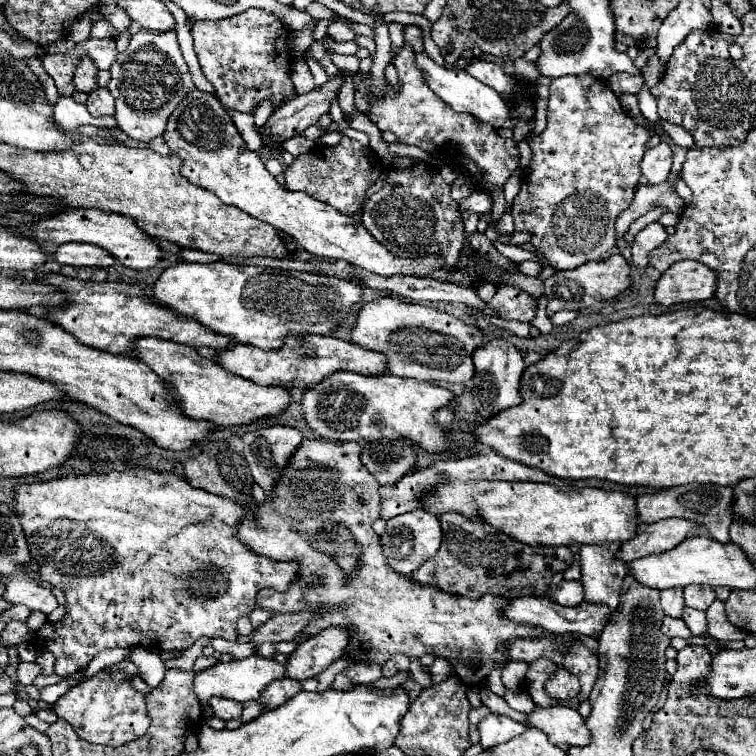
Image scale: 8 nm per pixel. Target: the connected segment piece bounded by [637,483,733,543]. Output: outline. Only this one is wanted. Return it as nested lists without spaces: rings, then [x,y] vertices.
[[[679,485],[663,491],[653,491],[647,495],[637,497],[637,509],[641,515],[641,523],[649,525],[667,517],[685,517],[685,519],[695,519],[703,523],[715,541],[719,543],[729,543],[729,525],[731,525],[731,487],[721,487],[721,485]]]

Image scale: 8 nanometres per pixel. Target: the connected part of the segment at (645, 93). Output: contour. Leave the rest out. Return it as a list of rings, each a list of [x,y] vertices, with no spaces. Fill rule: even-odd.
[[[643,83],[643,87],[639,89],[637,101],[639,101],[639,109],[641,109],[641,113],[647,117],[647,121],[651,121],[653,125],[659,125],[659,123],[661,123],[661,117],[659,117],[659,113],[657,113],[657,101],[655,101],[655,97],[651,95],[647,83]]]

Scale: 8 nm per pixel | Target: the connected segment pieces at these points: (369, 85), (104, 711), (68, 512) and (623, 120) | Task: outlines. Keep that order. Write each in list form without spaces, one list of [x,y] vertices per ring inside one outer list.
[[[403,43],[403,47],[397,51],[393,57],[393,65],[399,73],[399,87],[395,89],[391,83],[385,85],[385,95],[375,97],[373,95],[373,77],[371,73],[355,73],[353,75],[353,85],[359,87],[359,83],[365,85],[367,89],[367,99],[369,99],[369,111],[367,117],[369,121],[379,129],[379,131],[391,131],[397,135],[397,143],[405,145],[415,145],[423,149],[425,153],[437,155],[437,157],[449,157],[453,167],[463,171],[463,163],[455,161],[457,159],[469,159],[473,161],[479,171],[481,171],[481,183],[477,183],[477,189],[487,193],[493,201],[493,193],[489,191],[491,187],[503,189],[507,179],[519,169],[519,149],[515,139],[505,139],[497,133],[495,127],[481,123],[479,119],[467,115],[467,113],[455,113],[441,97],[437,97],[429,85],[423,79],[421,69],[415,63],[415,49],[409,43]]]
[[[99,671],[89,681],[71,687],[63,697],[59,697],[53,703],[53,711],[69,721],[77,735],[89,743],[119,747],[123,743],[135,741],[147,733],[151,719],[147,715],[143,695],[127,683],[129,677],[131,675],[123,671]]]
[[[127,469],[127,471],[109,471],[109,473],[81,473],[81,475],[67,475],[51,481],[39,481],[39,483],[27,483],[15,487],[15,513],[21,519],[29,551],[33,559],[39,565],[39,575],[45,577],[47,583],[51,583],[55,589],[61,589],[67,599],[67,613],[61,621],[51,623],[47,621],[37,633],[35,633],[35,645],[39,649],[51,651],[55,655],[55,673],[57,675],[73,675],[79,669],[85,669],[87,663],[103,649],[107,647],[153,647],[153,651],[185,651],[189,649],[197,639],[201,637],[223,637],[229,641],[235,641],[237,629],[235,621],[241,615],[247,615],[253,611],[255,605],[255,593],[263,587],[273,587],[277,591],[285,591],[289,583],[293,581],[297,573],[295,563],[279,563],[269,557],[259,557],[251,549],[247,549],[243,543],[239,543],[233,537],[233,527],[237,521],[245,515],[245,509],[241,509],[237,503],[231,503],[231,499],[207,493],[203,489],[191,487],[183,477],[167,471],[155,471],[155,469]]]
[[[567,75],[551,81],[547,127],[543,133],[527,137],[527,141],[533,151],[533,163],[513,201],[511,213],[515,229],[531,235],[531,245],[553,269],[575,269],[583,263],[603,259],[603,255],[617,245],[615,219],[631,205],[635,187],[639,185],[639,163],[645,153],[645,143],[649,141],[649,131],[621,109],[615,93],[607,89],[607,81],[595,79],[593,75]]]

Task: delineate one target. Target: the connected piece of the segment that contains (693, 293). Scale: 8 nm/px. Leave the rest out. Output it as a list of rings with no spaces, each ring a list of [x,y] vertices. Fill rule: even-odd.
[[[679,261],[667,269],[655,285],[655,301],[675,305],[685,301],[705,301],[715,293],[715,273],[699,261]]]

